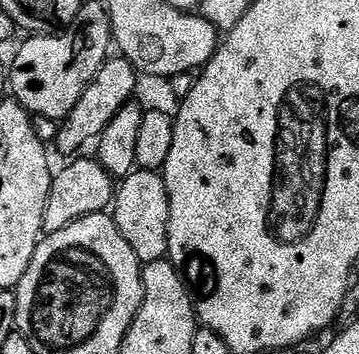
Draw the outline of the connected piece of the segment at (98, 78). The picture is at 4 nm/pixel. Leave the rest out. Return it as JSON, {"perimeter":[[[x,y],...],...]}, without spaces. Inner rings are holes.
{"perimeter":[[[120,56],[110,57],[106,61],[105,67],[95,76],[95,80],[91,80],[87,92],[83,92],[83,96],[79,96],[79,104],[75,104],[75,108],[71,108],[69,115],[58,125],[55,149],[61,154],[77,156],[84,151],[81,149],[88,142],[89,145],[96,143],[97,139],[101,137],[103,128],[107,128],[107,124],[111,124],[111,120],[115,120],[117,113],[126,104],[134,101],[133,93],[137,90],[137,81],[139,81],[137,69],[129,61]]]}

